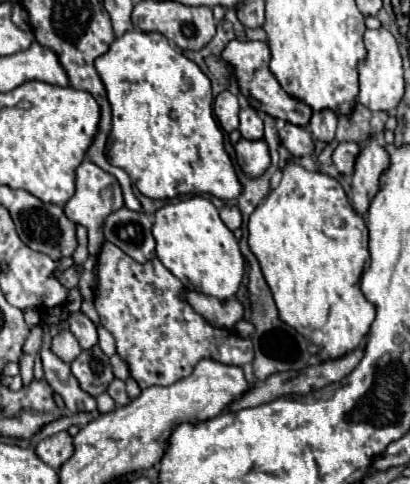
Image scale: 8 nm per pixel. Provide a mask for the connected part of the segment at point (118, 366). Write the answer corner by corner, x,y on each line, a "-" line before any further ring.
114,354
114,356
110,357
110,364
112,366
114,376
125,381
130,377
128,365
120,358
120,356
116,355
118,354

